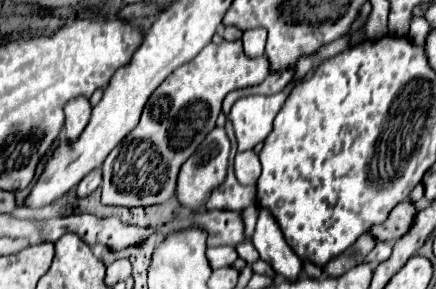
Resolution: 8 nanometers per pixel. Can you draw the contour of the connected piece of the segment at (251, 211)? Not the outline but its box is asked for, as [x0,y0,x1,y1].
[242,205,258,239]

